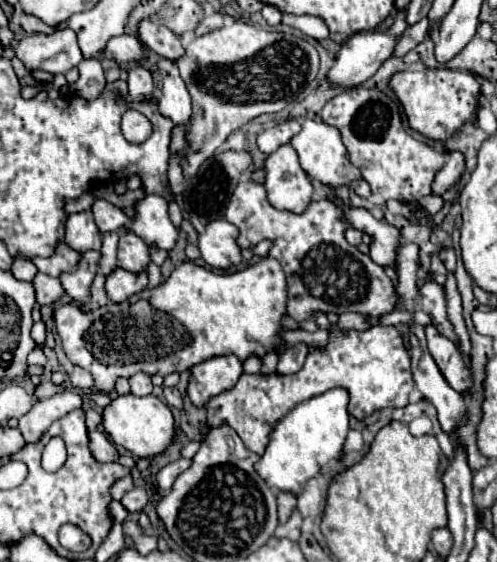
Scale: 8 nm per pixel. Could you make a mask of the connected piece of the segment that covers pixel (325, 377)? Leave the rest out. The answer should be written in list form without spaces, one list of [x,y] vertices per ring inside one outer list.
[[[380,324],[370,326],[368,330],[342,330],[342,328],[332,326],[326,346],[324,348],[312,348],[308,352],[308,358],[306,358],[304,366],[298,372],[294,372],[294,374],[278,374],[278,372],[246,374],[244,372],[230,390],[226,390],[218,396],[212,396],[208,400],[206,414],[208,414],[210,426],[220,426],[222,422],[228,422],[236,430],[236,434],[242,438],[242,442],[246,444],[248,450],[252,450],[256,454],[262,454],[266,444],[268,444],[268,432],[274,428],[274,424],[288,410],[292,410],[298,402],[308,400],[312,396],[318,396],[318,394],[322,394],[330,388],[336,388],[336,386],[348,388],[348,392],[350,392],[348,410],[358,420],[362,420],[362,418],[366,418],[372,412],[382,410],[382,408],[406,406],[408,404],[408,394],[414,388],[414,380],[412,380],[412,372],[410,372],[410,354],[404,346],[404,340],[402,340],[400,332],[394,326],[380,326]]]

